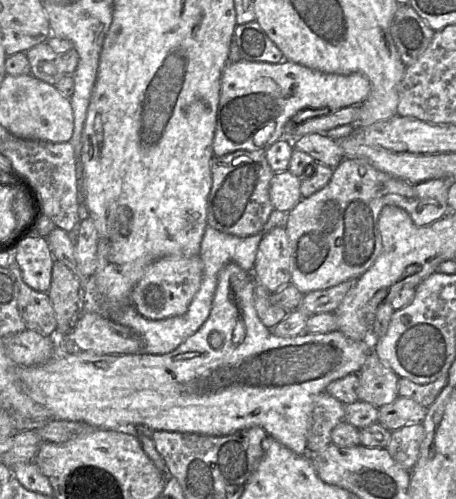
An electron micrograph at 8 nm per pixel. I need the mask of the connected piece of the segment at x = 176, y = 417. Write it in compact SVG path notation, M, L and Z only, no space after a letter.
M237 263L226 264L218 273L217 286L212 302L212 308L207 320L202 326L176 349L167 354L95 354L85 351L76 351L70 354L55 355L46 363L21 367L20 378L28 388L28 394L37 403L45 406L58 420L83 422L99 429L128 429L138 425L170 432L197 433L209 436L225 436L240 430L261 427L269 436L272 436L296 454L307 454L307 432L316 398L323 393L334 380L351 373L359 373L371 351L367 341L355 341L345 336L341 331L328 333L307 333L295 337L277 336L267 328L258 317L254 306L254 274L253 271L243 270Z

